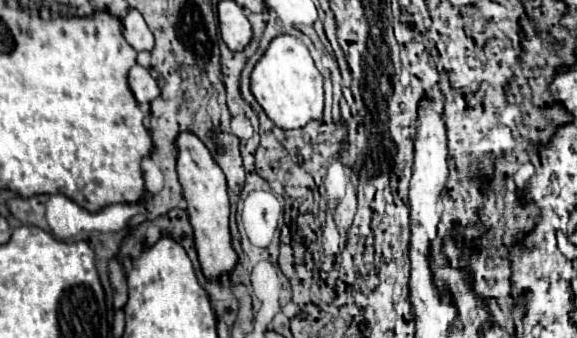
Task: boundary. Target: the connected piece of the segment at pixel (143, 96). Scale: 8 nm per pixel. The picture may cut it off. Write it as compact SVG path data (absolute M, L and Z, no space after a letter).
M134 65L130 69L128 85L130 85L130 89L132 89L132 93L134 93L138 103L150 103L160 93L156 79L150 75L148 69L144 69L140 65Z

